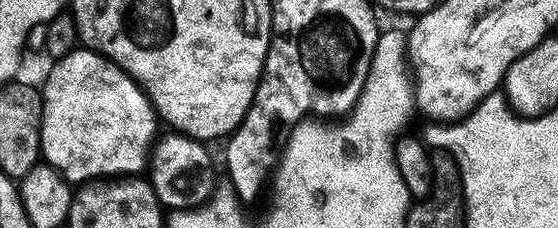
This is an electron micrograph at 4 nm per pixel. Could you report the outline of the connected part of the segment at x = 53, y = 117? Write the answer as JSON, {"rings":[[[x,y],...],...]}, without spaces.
{"rings":[[[84,47],[66,53],[54,65],[57,66],[43,84],[41,98],[42,158],[70,183],[140,174],[146,168],[151,146],[159,133],[159,118],[141,86],[109,58]]]}

